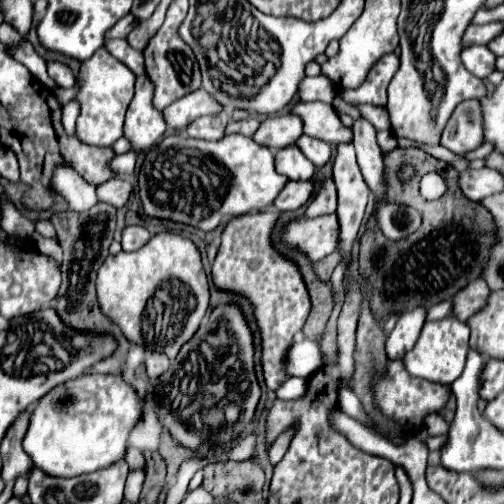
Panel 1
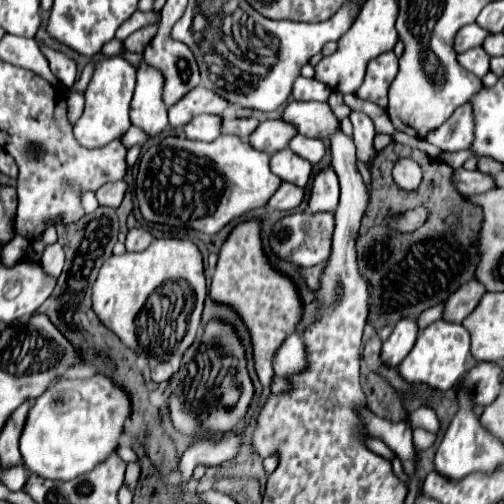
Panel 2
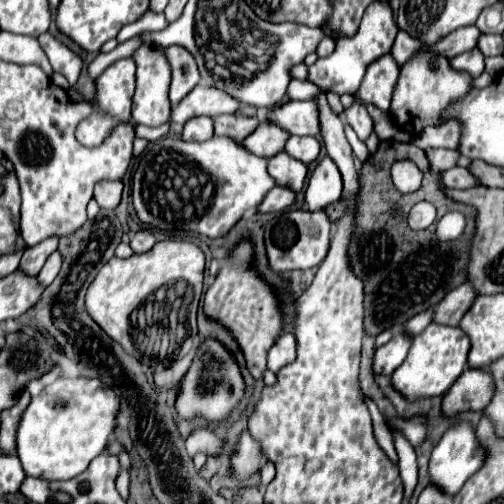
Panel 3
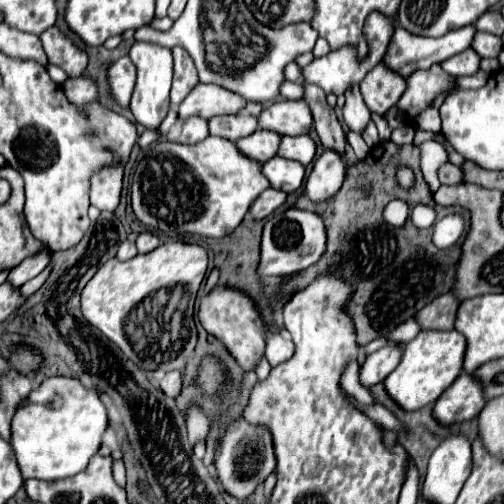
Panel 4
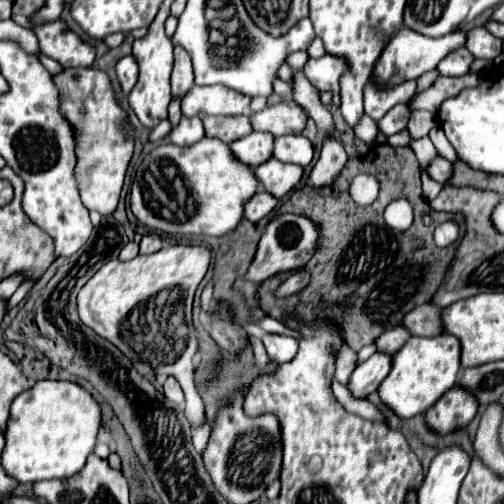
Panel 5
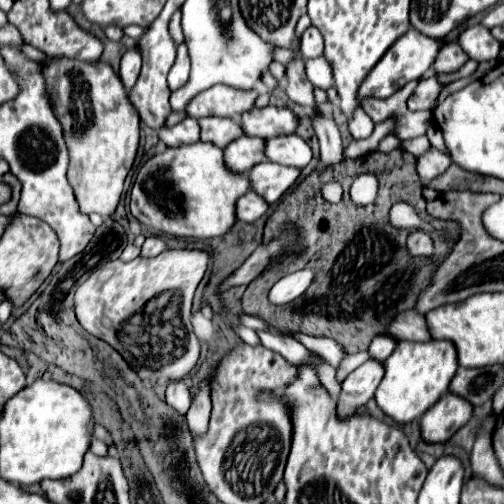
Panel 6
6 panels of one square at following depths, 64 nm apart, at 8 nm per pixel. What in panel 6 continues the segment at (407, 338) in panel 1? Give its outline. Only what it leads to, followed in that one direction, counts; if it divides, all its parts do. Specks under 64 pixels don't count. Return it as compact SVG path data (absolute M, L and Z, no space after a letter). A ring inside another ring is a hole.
M368 360L360 368L356 368L348 378L342 382L342 392L338 398L336 414L346 420L358 412L358 408L366 406L370 398L374 398L374 392L380 384L380 376L384 372L382 362Z

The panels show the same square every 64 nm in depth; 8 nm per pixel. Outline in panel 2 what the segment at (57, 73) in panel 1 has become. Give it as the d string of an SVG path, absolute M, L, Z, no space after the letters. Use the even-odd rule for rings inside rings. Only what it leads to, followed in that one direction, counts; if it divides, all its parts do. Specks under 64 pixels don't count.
M40 42L40 48L42 48L46 60L50 62L50 68L52 68L54 76L56 76L64 86L70 88L70 86L74 84L74 80L76 80L76 62L74 62L72 58L68 58L64 52L54 50L54 48L50 48L50 46L46 46L46 44L42 44L42 42Z

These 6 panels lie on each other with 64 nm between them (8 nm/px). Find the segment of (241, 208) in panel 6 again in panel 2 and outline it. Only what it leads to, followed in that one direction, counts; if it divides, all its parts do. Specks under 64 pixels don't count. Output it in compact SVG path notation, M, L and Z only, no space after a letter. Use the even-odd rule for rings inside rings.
M280 184L280 188L268 200L268 206L274 210L294 210L304 198L304 188L296 188L294 184Z

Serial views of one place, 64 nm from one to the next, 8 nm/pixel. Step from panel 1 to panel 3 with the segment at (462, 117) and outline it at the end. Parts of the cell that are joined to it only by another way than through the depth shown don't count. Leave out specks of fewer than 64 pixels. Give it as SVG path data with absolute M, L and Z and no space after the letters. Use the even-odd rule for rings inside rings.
M440 124L440 126L430 126L424 128L418 136L414 136L414 144L422 150L426 148L452 148L456 150L456 140L460 140L460 130L458 124Z

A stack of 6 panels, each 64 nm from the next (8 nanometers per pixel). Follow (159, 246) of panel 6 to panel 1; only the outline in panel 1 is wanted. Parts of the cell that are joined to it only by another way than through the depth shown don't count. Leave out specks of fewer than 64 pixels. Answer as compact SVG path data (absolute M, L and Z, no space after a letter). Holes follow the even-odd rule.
M126 226L124 232L122 232L122 248L126 252L132 252L132 250L138 250L142 248L148 240L150 240L150 232L142 226Z

